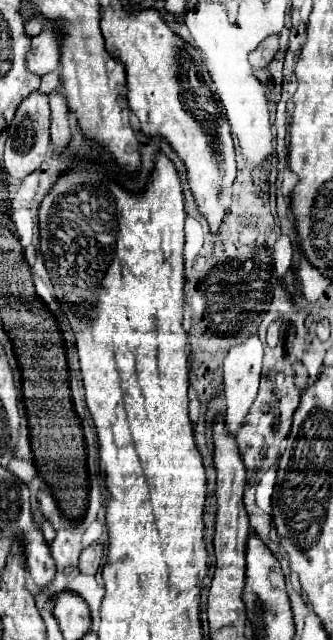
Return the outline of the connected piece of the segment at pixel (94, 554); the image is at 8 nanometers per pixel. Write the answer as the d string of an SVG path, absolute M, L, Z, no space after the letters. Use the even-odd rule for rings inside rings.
M93 542L91 546L87 546L87 548L81 552L79 570L81 570L83 574L97 572L97 570L99 570L99 564L101 564L101 558L103 558L103 544L101 544L101 542Z

